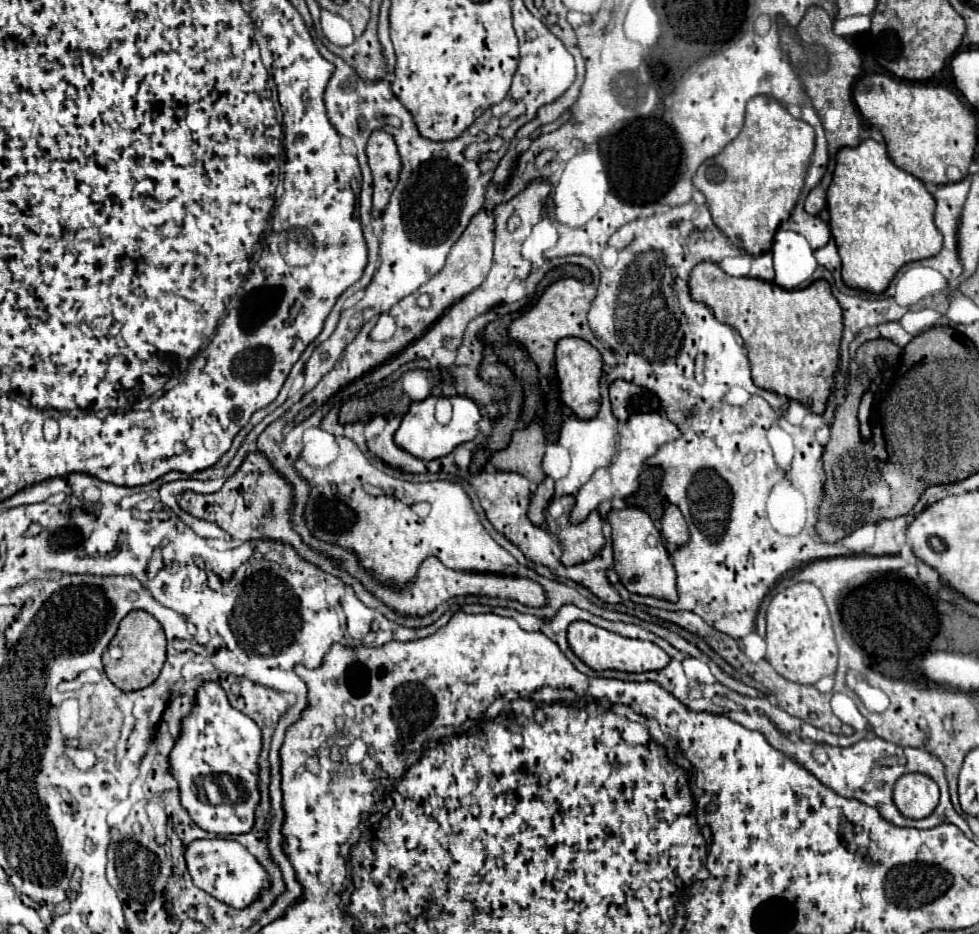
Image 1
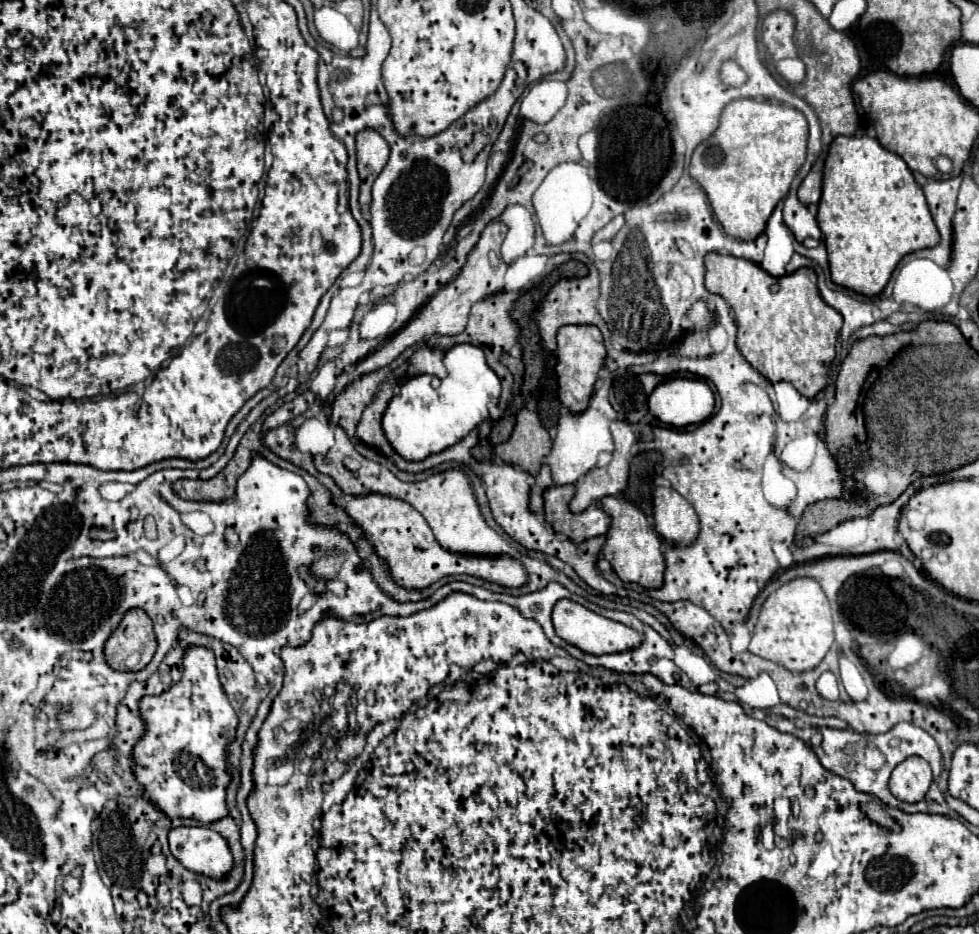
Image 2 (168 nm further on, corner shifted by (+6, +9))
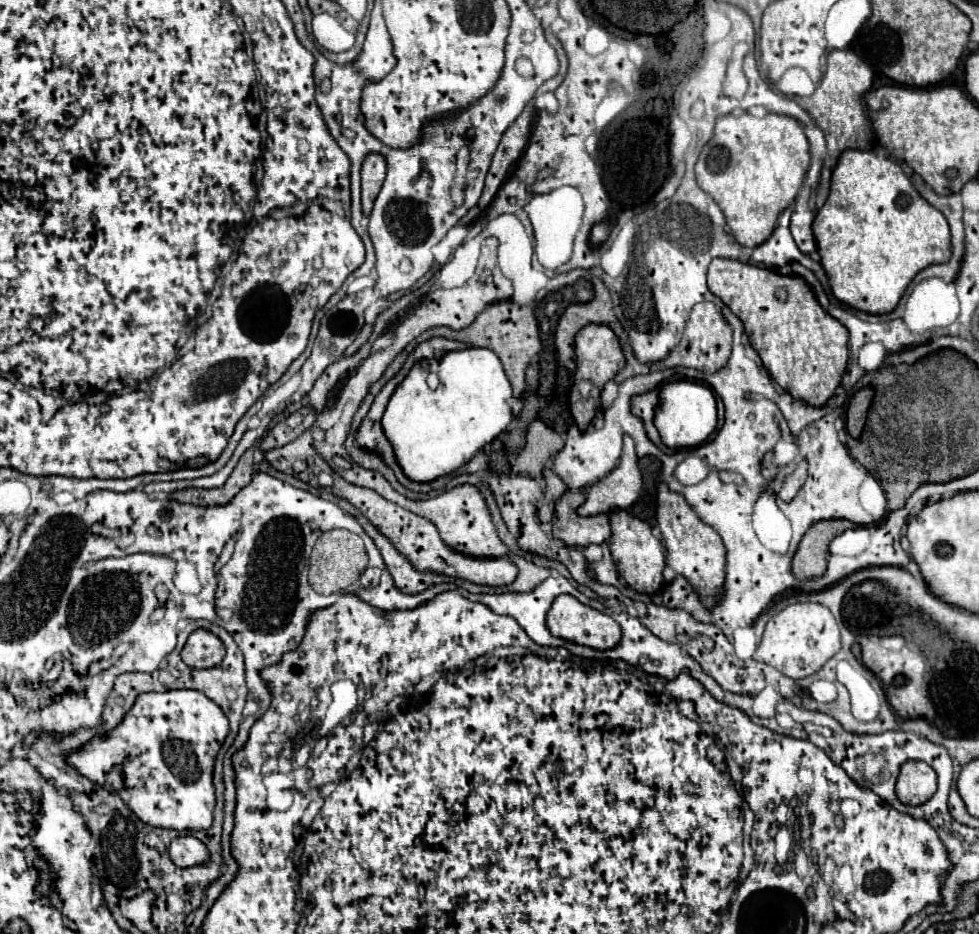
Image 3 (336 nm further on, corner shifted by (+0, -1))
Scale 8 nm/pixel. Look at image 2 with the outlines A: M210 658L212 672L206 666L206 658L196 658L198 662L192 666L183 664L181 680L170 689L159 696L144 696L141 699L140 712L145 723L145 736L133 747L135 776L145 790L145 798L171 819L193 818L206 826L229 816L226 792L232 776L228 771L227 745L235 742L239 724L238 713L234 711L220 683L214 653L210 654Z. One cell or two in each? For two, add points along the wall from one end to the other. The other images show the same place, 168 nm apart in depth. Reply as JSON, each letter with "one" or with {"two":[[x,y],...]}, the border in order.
{"A":"one"}

